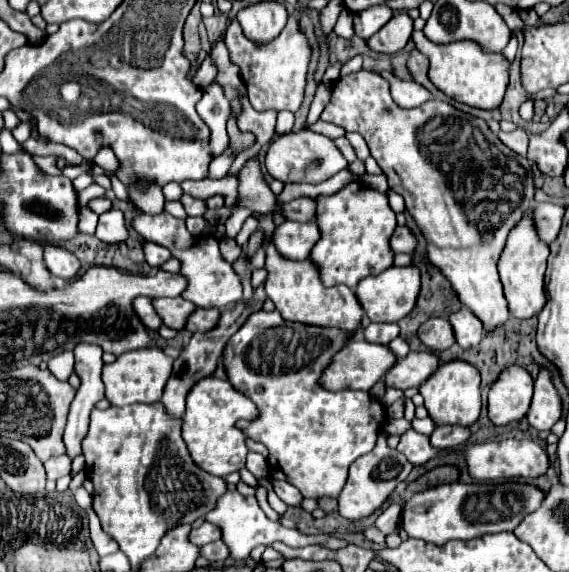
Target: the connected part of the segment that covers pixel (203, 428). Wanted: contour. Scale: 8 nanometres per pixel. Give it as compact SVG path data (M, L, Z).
M216 376L202 378L186 398L182 436L192 454L192 460L206 472L216 476L228 476L246 466L246 436L236 426L238 420L254 420L258 418L256 404L238 392L230 380L222 380Z

